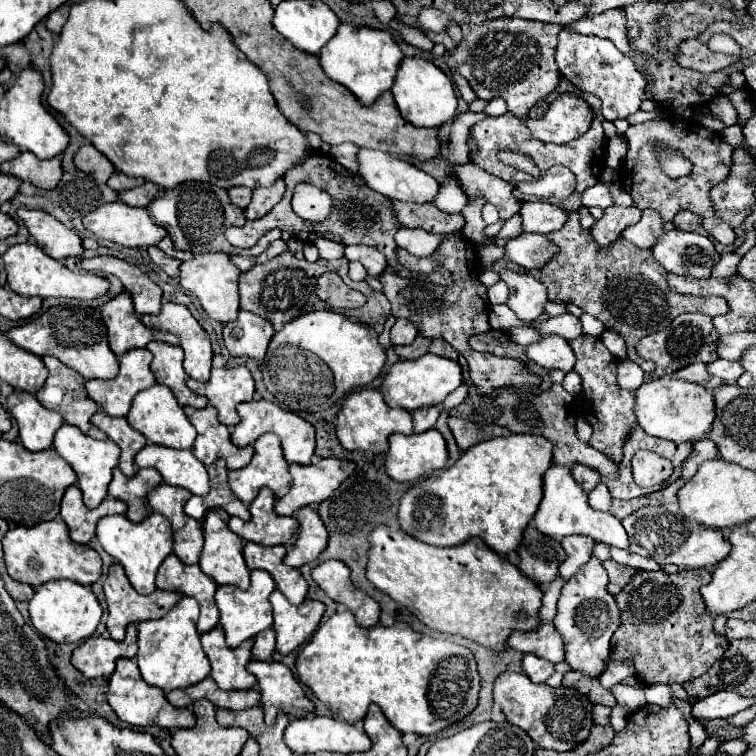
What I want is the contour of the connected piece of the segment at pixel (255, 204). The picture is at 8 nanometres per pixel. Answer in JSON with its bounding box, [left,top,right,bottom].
[245,179,285,221]

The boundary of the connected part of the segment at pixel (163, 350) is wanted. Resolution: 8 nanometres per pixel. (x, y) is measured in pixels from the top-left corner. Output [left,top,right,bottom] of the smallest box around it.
[147,341,207,409]

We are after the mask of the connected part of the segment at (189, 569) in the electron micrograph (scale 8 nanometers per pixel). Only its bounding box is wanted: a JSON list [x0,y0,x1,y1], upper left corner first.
[157,555,219,633]

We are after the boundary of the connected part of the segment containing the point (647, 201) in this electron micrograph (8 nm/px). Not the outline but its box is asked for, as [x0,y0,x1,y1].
[619,119,735,245]

